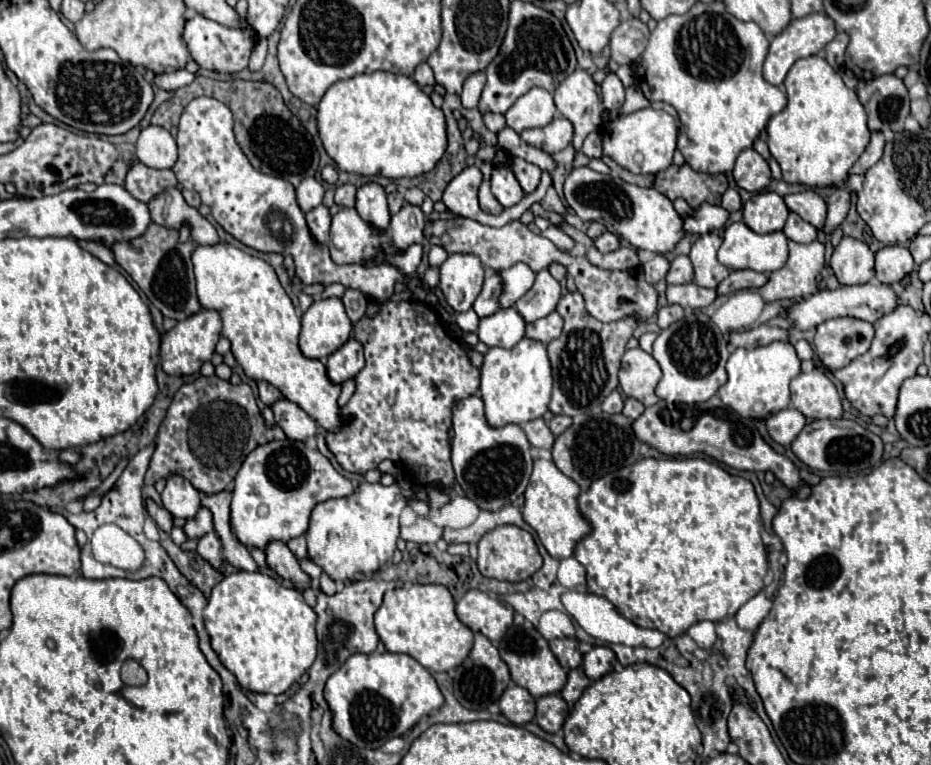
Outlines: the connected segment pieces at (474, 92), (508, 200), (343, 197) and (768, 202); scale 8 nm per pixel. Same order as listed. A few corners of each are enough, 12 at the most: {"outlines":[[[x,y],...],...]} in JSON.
{"outlines":[[[484,72],[464,80],[460,94],[464,108],[476,108],[484,84]],[[494,166],[492,194],[504,208],[524,198],[510,168]],[[352,184],[336,186],[334,202],[342,208],[356,204]],[[760,192],[744,206],[744,222],[758,234],[784,228],[782,196]]]}

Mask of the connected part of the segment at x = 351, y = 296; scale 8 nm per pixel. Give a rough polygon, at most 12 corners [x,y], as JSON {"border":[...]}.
{"border":[[348,288],[342,302],[350,304],[349,318],[364,316],[368,300],[360,290]]}

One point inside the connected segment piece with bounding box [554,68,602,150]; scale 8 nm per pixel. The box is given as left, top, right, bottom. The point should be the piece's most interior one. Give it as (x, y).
(576, 99)

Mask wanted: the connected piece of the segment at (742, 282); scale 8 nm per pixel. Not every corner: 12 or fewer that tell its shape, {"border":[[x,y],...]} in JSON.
{"border":[[736,270],[718,284],[718,296],[760,288],[766,274]]}

